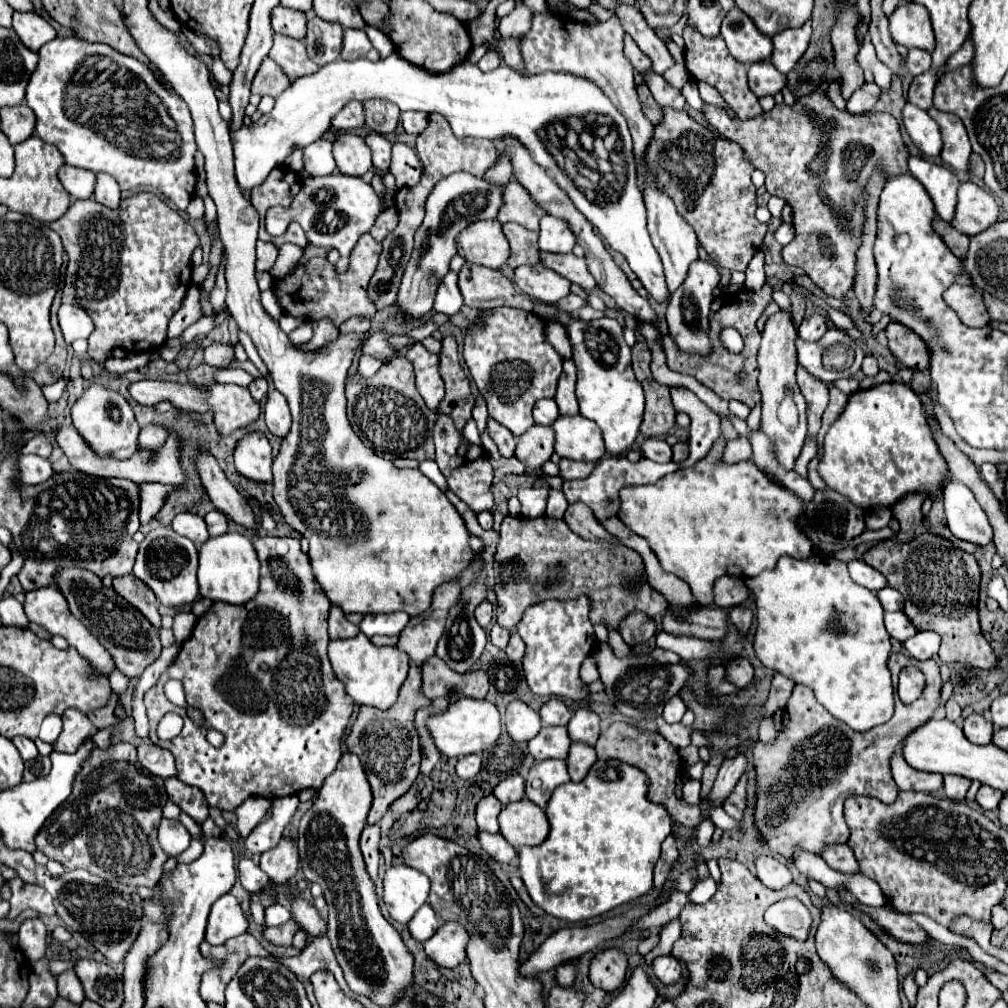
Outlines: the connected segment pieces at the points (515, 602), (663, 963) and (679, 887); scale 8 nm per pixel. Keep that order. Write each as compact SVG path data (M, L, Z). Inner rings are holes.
M506 515L500 525L500 541L494 553L494 577L496 577L496 617L504 629L512 629L522 619L522 613L528 605L536 605L544 599L576 599L586 593L592 599L590 621L602 623L610 629L618 629L620 621L634 613L642 611L652 619L658 619L666 611L666 599L654 591L644 577L644 563L638 553L624 545L608 545L608 543L592 543L578 537L562 519L538 517L538 519L522 519Z
M672 955L656 957L652 961L652 969L654 969L654 975L658 977L658 981L662 981L664 985L674 985L682 977L682 965Z
M690 868L685 873L681 874L676 881L675 887L677 891L689 893L696 884L698 879L696 870Z

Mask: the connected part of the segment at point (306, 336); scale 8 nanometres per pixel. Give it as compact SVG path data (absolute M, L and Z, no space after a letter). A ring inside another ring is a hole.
M308 321L290 333L292 343L306 343L306 341L310 341L310 337L312 337L312 323L308 323Z

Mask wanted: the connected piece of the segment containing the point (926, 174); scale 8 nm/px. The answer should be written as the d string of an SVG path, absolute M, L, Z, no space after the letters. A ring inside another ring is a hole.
M910 157L908 171L926 187L928 195L934 201L936 215L944 221L952 221L956 207L956 191L960 185L958 177L944 165L930 163L922 157Z

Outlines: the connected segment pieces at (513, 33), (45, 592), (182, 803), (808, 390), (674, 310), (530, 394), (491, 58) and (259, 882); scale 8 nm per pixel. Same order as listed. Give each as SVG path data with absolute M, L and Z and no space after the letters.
M516 5L516 9L508 17L504 17L500 21L500 25L498 25L500 35L504 39L508 39L508 37L520 37L522 33L528 33L528 29L530 29L530 17L532 17L532 13L530 13L528 7Z
M40 587L40 589L34 589L34 591L28 591L26 593L26 601L24 601L24 609L26 609L26 615L30 621L46 627L52 635L62 635L70 647L74 647L82 657L86 657L92 665L92 675L90 677L108 677L116 665L114 665L114 659L110 657L110 653L100 645L100 641L70 613L70 607L66 603L66 599L62 597L62 593L58 591L58 587Z
M176 777L166 779L164 785L166 785L166 793L168 793L170 801L174 801L184 813L194 817L198 823L202 823L208 817L206 797L204 797L204 793L198 787L184 785Z
M800 365L796 371L796 377L798 377L800 393L804 395L804 399L808 403L808 437L816 437L818 429L820 429L820 417L828 405L828 389L822 381L814 379Z
M698 259L694 265L690 265L686 281L670 295L668 311L666 311L666 321L668 321L668 331L674 337L676 345L686 351L686 353L698 353L706 355L710 353L710 339L708 339L708 313L710 313L710 303L712 303L712 291L720 283L720 271L712 261Z
M498 307L480 311L482 323L464 329L464 361L488 405L488 415L516 437L534 425L532 407L538 399L554 397L562 373L562 357L548 345L544 325L534 313Z
M488 51L480 61L478 61L478 67L482 69L482 71L492 71L492 69L496 69L500 65L500 57L498 57L498 53L496 51Z
M242 857L240 863L238 863L238 875L240 875L242 887L246 891L252 891L252 893L262 891L266 887L266 883L268 883L266 873L262 873L262 869L254 861L250 861L246 857Z

